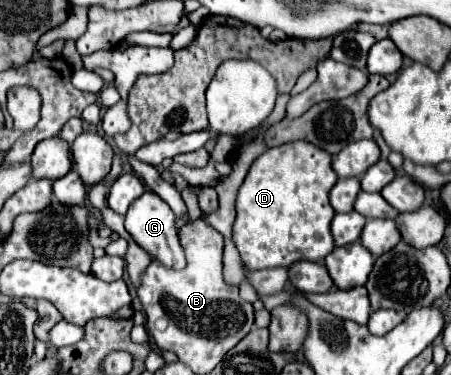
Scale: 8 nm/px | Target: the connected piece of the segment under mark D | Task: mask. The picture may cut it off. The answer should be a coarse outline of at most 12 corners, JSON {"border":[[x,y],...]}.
{"border":[[331,154],[257,156],[233,242],[249,272],[333,248]]}

